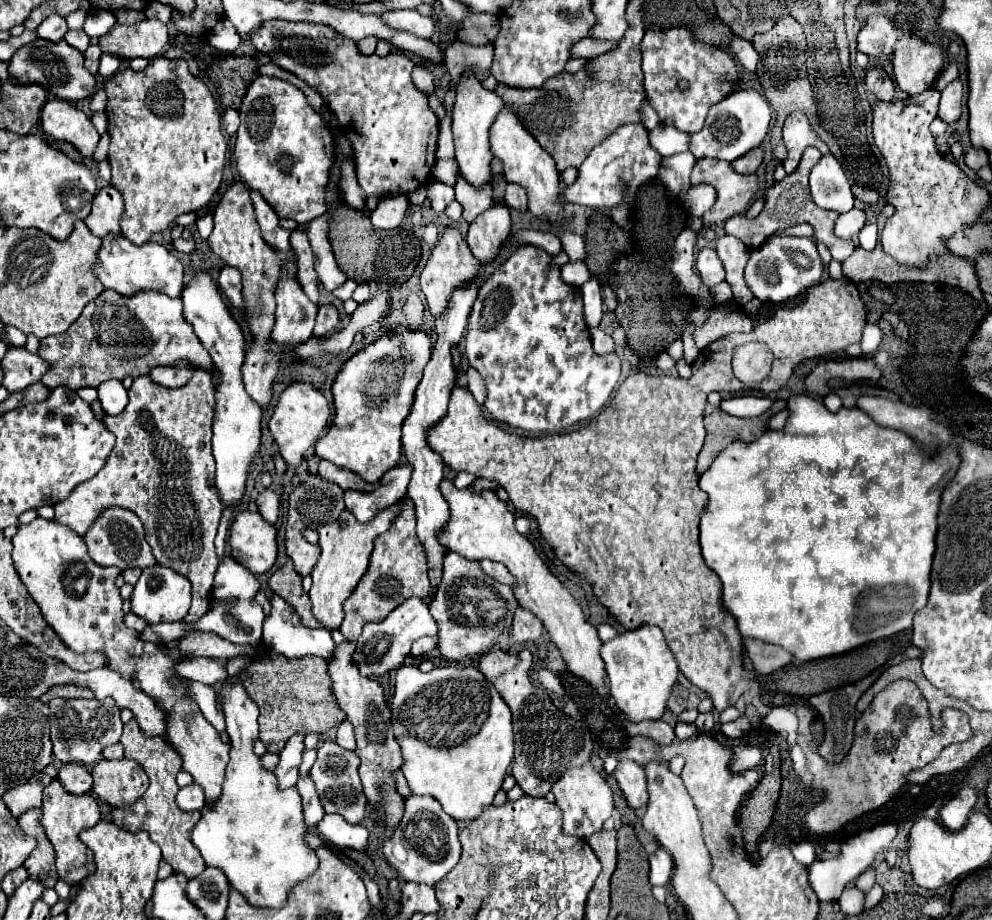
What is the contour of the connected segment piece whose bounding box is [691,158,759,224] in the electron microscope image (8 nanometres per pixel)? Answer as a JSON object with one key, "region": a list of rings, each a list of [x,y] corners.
{"region":[[[701,158],[695,162],[693,172],[691,172],[691,186],[697,186],[697,184],[709,184],[717,190],[717,202],[713,204],[713,208],[709,208],[703,214],[705,224],[721,224],[721,222],[729,220],[731,216],[745,212],[749,202],[753,200],[753,196],[759,192],[759,176],[757,174],[739,174],[733,170],[733,166],[729,162],[715,160],[715,158]]]}

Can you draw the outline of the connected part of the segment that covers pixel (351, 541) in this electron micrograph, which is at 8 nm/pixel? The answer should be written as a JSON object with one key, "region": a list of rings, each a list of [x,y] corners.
{"region":[[[395,504],[395,506],[389,506],[387,510],[381,510],[369,522],[359,522],[349,510],[343,510],[339,520],[335,520],[333,524],[317,528],[319,546],[323,552],[321,552],[319,564],[315,566],[315,570],[311,574],[313,576],[313,588],[309,590],[309,598],[311,598],[313,618],[329,632],[333,632],[341,626],[343,604],[351,596],[351,592],[355,590],[355,586],[359,584],[359,580],[363,578],[363,574],[369,568],[369,558],[373,552],[373,540],[391,526],[393,518],[399,514],[399,506],[401,504]]]}

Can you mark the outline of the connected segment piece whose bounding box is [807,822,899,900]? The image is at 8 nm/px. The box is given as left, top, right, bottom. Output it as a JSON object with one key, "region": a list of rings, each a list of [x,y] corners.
{"region":[[[897,822],[877,824],[873,828],[861,830],[859,834],[851,836],[849,840],[845,840],[839,856],[835,856],[835,858],[829,860],[817,858],[807,868],[809,883],[815,894],[817,894],[817,898],[819,900],[839,900],[839,896],[845,890],[845,886],[851,880],[855,880],[859,874],[863,874],[873,864],[875,856],[893,842],[893,838],[897,836],[897,830],[899,830],[899,824]]]}

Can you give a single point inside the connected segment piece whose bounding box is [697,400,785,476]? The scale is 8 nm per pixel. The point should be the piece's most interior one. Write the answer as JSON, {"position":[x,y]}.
{"position":[722,429]}

